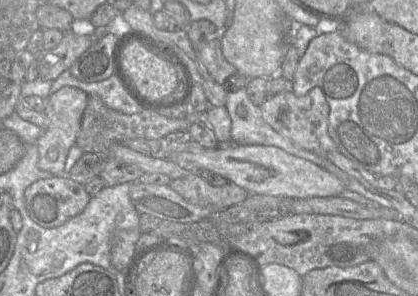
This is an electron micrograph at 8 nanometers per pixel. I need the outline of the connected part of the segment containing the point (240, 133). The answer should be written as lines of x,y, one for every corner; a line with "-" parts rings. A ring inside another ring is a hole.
246,88
239,89
235,92
230,92
226,94
226,109
230,115
232,126
231,126
231,141
234,145
262,145
262,146
276,146
287,153
308,160
313,164
319,166
320,168
330,172
331,174
335,175
338,179
340,179
345,186
346,190
350,190
356,192
366,199
374,201
378,203
381,207
384,208
391,208
392,204
389,200
384,197
381,197
368,189
366,189
359,181
355,178
351,177
344,171
340,170
337,166
335,166
332,162
330,162
325,157
317,156
316,154
309,152
305,149
302,149
291,142
289,139
283,137
282,135
278,134
272,127
267,124
264,119
262,118
261,110
259,106
254,105
248,98
-
242,106
246,110
245,118
240,117
237,114
237,107

